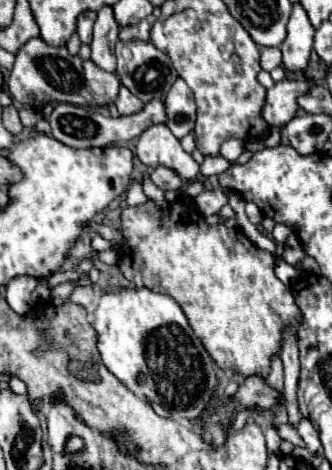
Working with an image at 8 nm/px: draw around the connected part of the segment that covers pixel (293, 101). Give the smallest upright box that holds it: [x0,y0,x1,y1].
[262,79,312,127]

